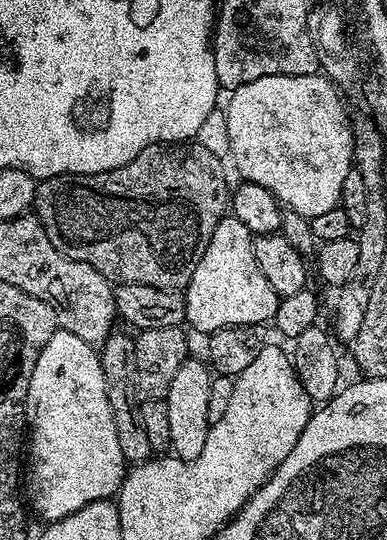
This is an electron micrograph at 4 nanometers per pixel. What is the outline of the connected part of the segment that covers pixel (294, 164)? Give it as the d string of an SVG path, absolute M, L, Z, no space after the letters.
M320 72L306 76L262 76L235 87L226 105L226 128L230 128L230 162L236 165L239 177L266 188L281 207L293 209L309 220L321 212L337 209L342 183L354 168L352 125L339 93L332 79Z

